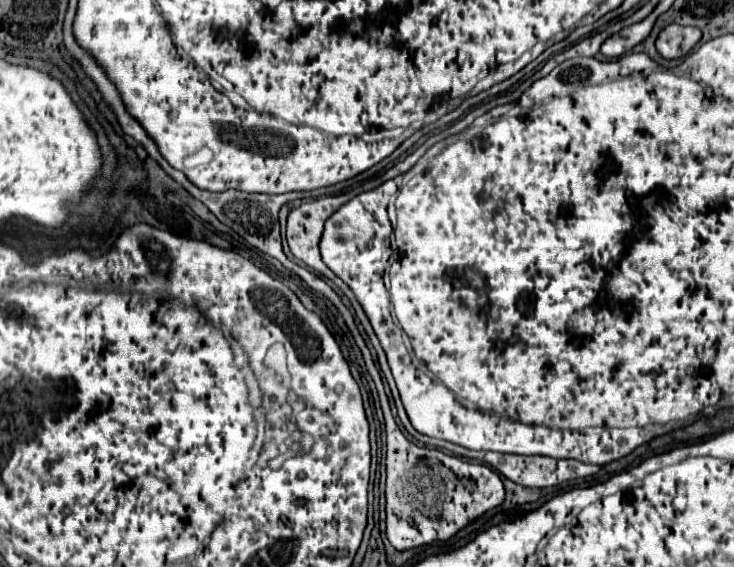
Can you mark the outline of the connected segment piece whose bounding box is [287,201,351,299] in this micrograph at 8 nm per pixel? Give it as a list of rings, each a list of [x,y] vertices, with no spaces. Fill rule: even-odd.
[[[309,201],[299,205],[297,209],[289,213],[289,219],[287,219],[287,243],[291,253],[299,261],[303,261],[309,269],[321,273],[323,277],[331,279],[351,299],[351,291],[343,285],[341,279],[337,279],[327,269],[327,265],[321,261],[321,255],[319,255],[319,239],[323,231],[323,221],[327,221],[329,217],[331,217],[331,211],[321,209],[319,201]]]

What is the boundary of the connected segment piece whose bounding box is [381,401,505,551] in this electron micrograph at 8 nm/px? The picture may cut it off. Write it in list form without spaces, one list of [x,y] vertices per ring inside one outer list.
[[[383,401],[381,405],[387,429],[387,539],[395,549],[411,549],[431,543],[433,539],[445,541],[471,519],[503,503],[505,489],[499,475],[491,467],[467,463],[439,449],[427,449],[407,441],[401,429],[395,425],[389,403]]]

